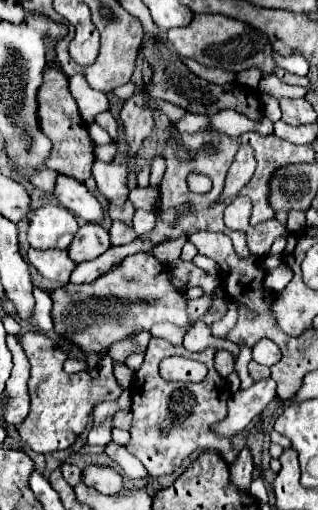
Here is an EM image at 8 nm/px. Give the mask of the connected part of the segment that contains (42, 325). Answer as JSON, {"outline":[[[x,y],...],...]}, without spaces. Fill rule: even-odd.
{"outline":[[[35,288],[35,306],[33,306],[33,316],[29,318],[29,324],[39,330],[39,332],[45,332],[49,334],[53,330],[53,318],[51,318],[51,298]]]}

